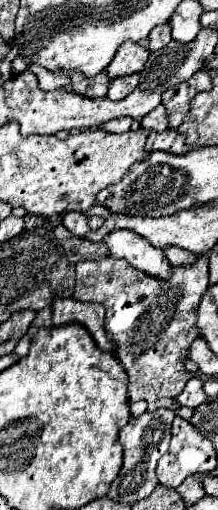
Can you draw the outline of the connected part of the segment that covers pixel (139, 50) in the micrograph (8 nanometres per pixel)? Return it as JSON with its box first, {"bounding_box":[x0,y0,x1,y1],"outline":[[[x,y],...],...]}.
{"bounding_box":[107,42,149,78],"outline":[[[127,42],[127,44],[119,46],[119,52],[111,60],[111,64],[107,66],[107,74],[111,78],[121,78],[121,76],[127,76],[127,74],[141,72],[145,68],[147,58],[149,58],[147,48],[139,46],[137,42]]]}

